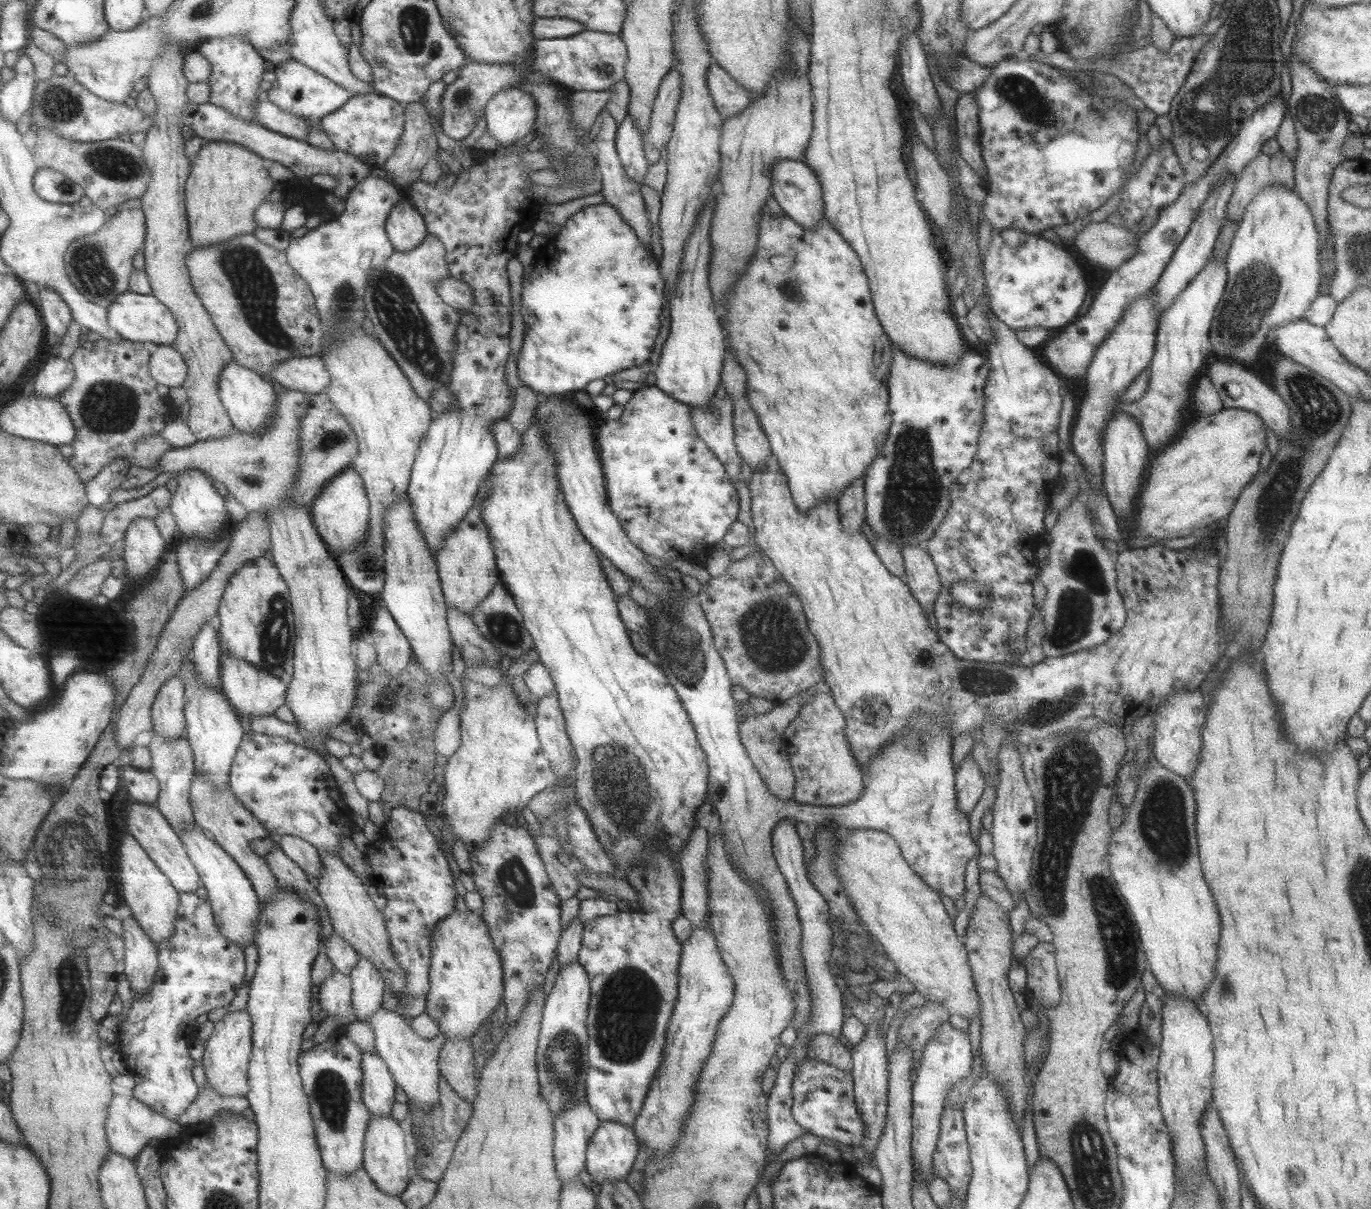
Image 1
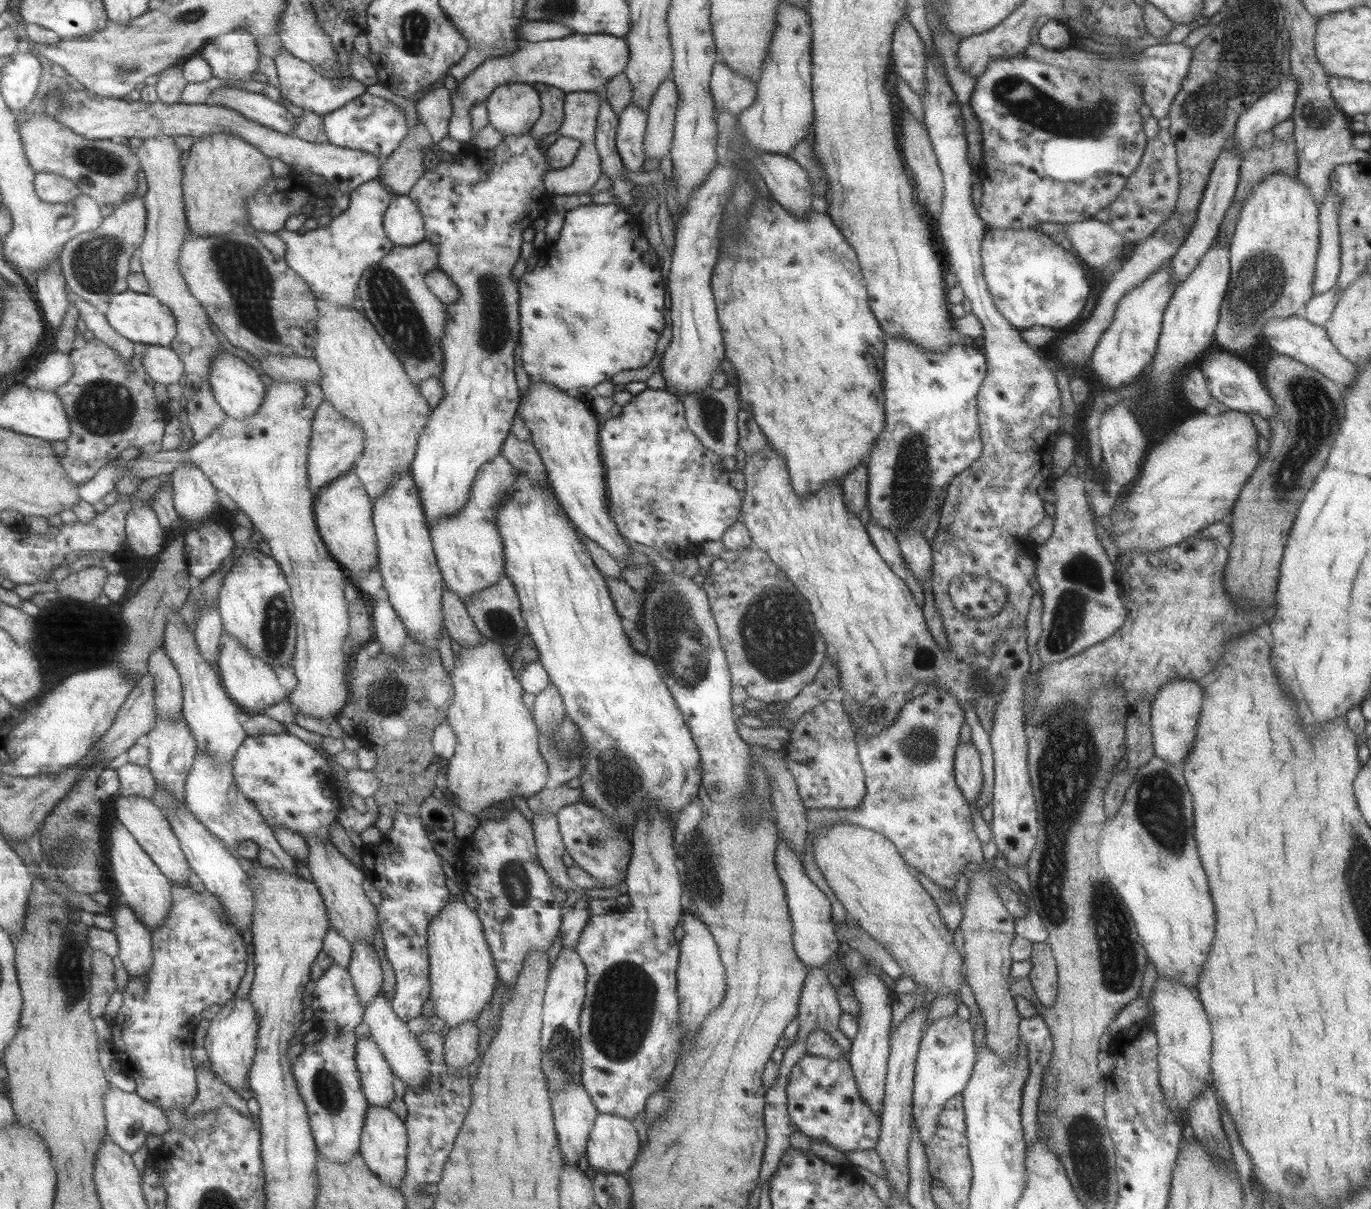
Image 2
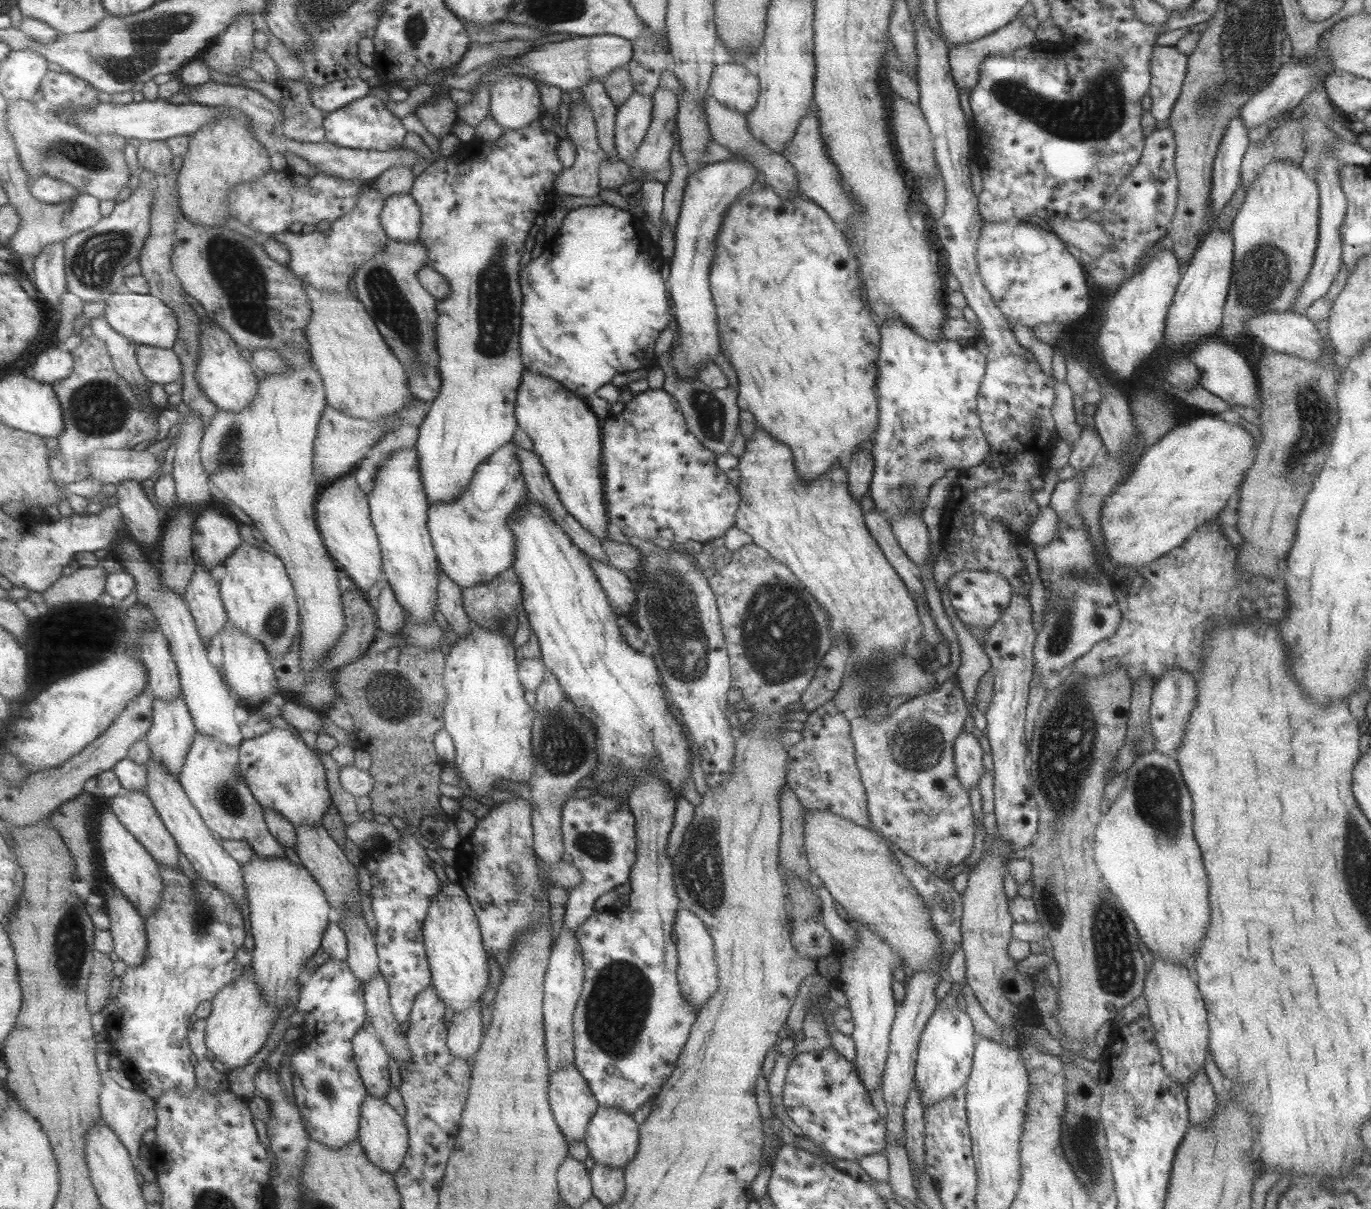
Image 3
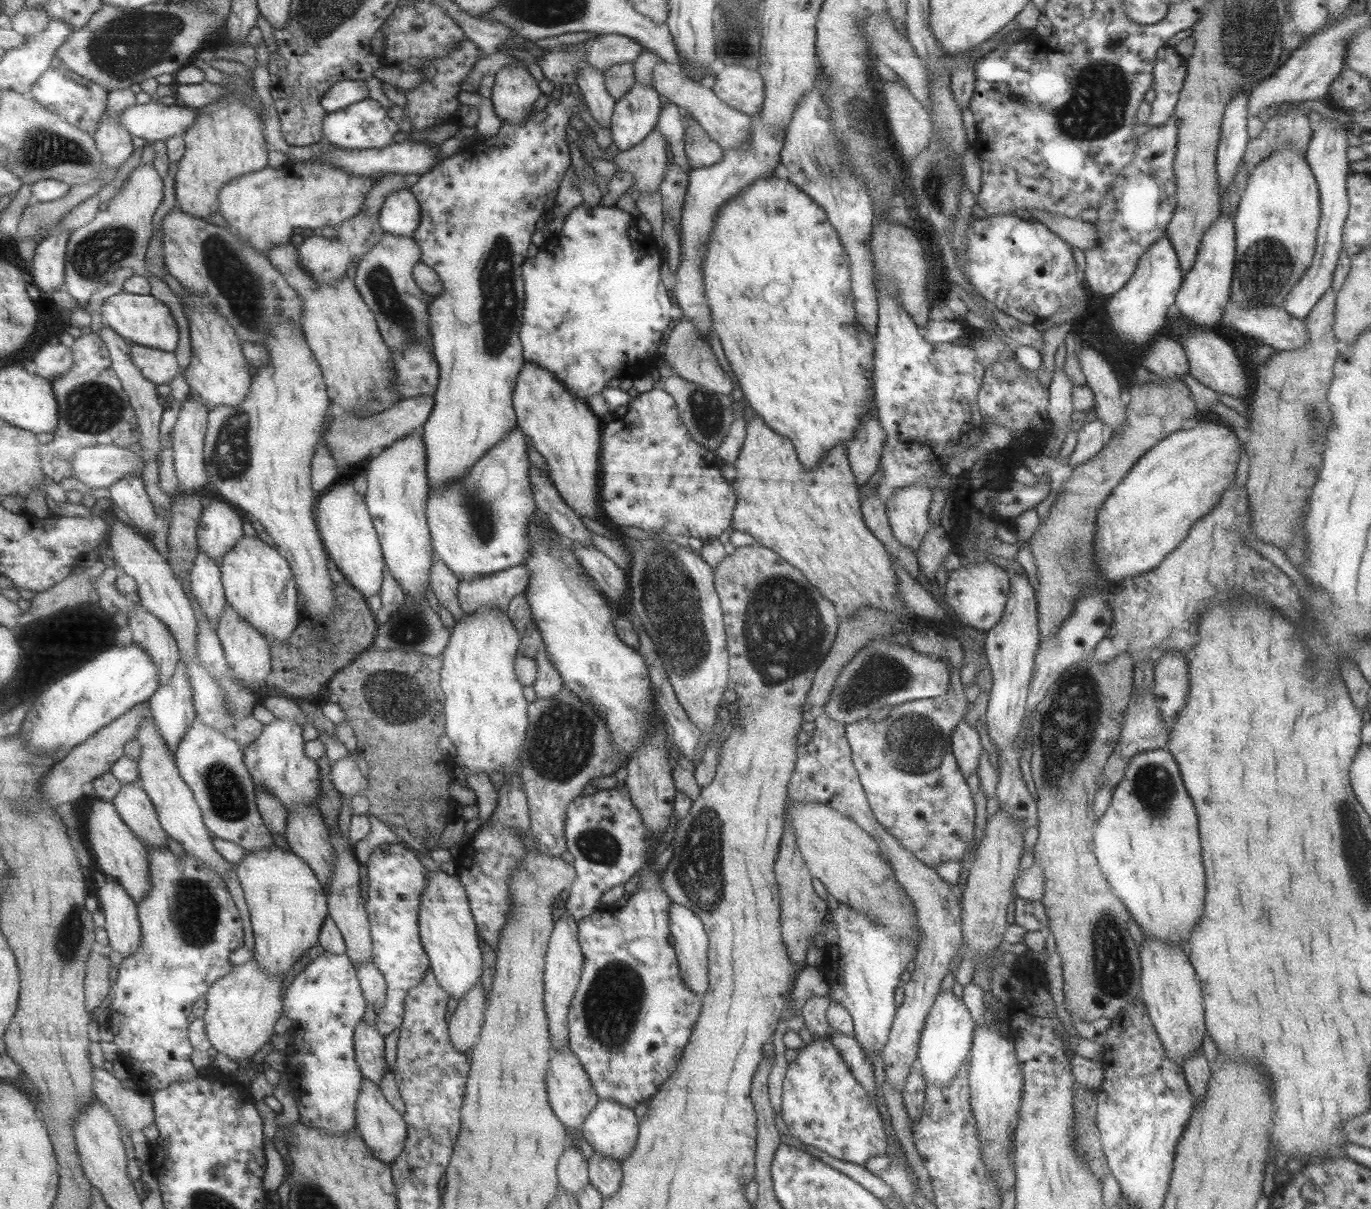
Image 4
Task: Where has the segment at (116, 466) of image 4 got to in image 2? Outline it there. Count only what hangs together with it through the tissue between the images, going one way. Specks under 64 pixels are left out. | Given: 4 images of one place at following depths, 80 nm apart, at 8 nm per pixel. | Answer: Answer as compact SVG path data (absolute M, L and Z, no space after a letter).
M272 381L267 388L264 400L261 401L255 415L245 421L227 416L219 429L195 446L182 450L165 450L155 454L141 452L131 463L121 467L127 476L135 474L143 480L173 475L181 465L193 463L214 482L214 485L225 492L245 512L262 541L270 548L271 558L277 561L290 585L290 596L293 598L294 620L298 623L298 643L294 646L294 656L290 660L296 685L288 692L286 699L291 708L312 718L336 718L348 702L347 673L354 659L345 648L349 619L344 582L348 575L341 565L331 556L317 533L313 514L313 501L317 493L308 489L307 456L311 440L311 418L319 404L324 401L322 390L312 382L277 382Z

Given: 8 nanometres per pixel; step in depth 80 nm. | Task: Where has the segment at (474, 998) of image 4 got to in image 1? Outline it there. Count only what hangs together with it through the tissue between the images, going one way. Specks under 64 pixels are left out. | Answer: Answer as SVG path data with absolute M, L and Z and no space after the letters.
M470 1038L446 1040L438 1054L438 1069L461 1098L473 1102L476 1097L478 1081L473 1077L474 1060Z

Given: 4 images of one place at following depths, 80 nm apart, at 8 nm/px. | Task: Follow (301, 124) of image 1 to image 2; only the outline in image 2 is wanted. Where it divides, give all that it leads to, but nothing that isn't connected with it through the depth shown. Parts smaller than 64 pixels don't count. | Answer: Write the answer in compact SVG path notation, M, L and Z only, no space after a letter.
M222 87L212 93L221 106L232 108L244 114L250 121L266 126L275 132L289 135L296 125L296 118L283 105L269 99L262 92Z

